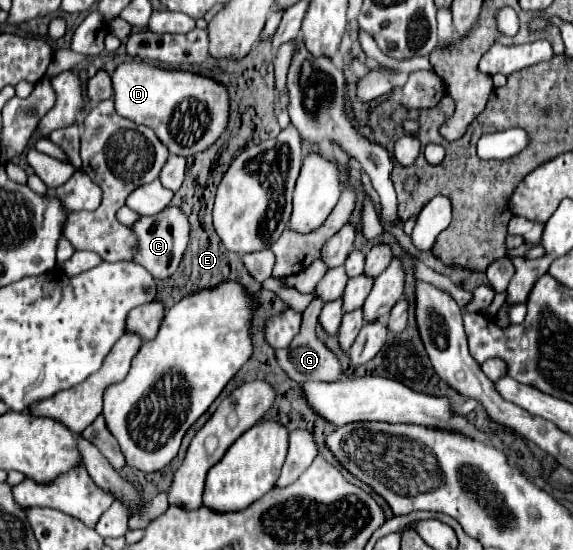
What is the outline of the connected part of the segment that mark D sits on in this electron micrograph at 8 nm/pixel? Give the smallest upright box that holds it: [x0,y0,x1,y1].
[112,61,230,157]

